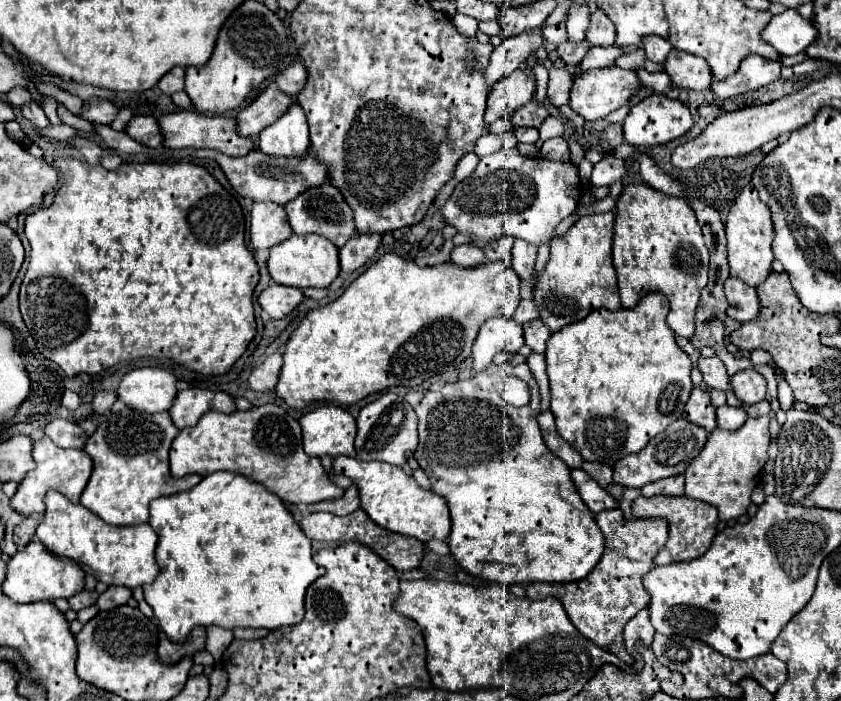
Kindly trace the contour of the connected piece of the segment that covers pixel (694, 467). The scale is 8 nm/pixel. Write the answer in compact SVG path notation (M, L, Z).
M768 415L748 417L746 423L736 431L714 429L706 447L694 463L686 469L686 497L706 501L718 509L722 521L736 519L746 513L750 505L750 493L758 483L758 475L768 461Z

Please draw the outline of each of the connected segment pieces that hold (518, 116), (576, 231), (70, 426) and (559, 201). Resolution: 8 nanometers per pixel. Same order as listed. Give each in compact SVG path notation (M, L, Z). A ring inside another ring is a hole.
M530 101L518 107L518 111L510 115L510 121L512 127L538 127L546 117L548 117L548 109L544 105L538 105L536 101Z
M594 213L580 217L564 235L550 241L550 259L540 271L534 287L534 303L540 319L550 331L584 319L588 313L606 307L620 309L620 295L616 289L616 271L612 265L612 225L614 213Z
M54 419L44 427L44 433L58 445L58 447L72 447L72 449L82 449L88 435L68 419Z
M500 149L482 157L476 171L456 185L452 197L442 207L442 215L460 233L472 233L472 243L478 247L504 235L504 223L506 235L522 237L540 247L554 237L558 223L576 211L580 195L582 181L574 163L524 157L518 149Z

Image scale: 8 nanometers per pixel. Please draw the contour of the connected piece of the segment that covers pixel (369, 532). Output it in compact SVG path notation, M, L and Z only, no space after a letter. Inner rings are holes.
M354 511L346 517L338 517L332 513L310 513L302 519L302 529L310 539L318 539L318 541L358 541L366 547L370 547L374 553L378 553L382 559L386 559L398 573L416 569L424 557L424 543L420 543L414 537L406 537L406 535L398 535L398 533L390 533L382 527L378 527L376 523L372 523L372 519L362 511Z

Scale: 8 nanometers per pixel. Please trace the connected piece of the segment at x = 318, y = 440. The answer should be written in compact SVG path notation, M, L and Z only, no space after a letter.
M336 405L316 407L300 417L304 451L314 457L348 455L356 457L356 421Z

